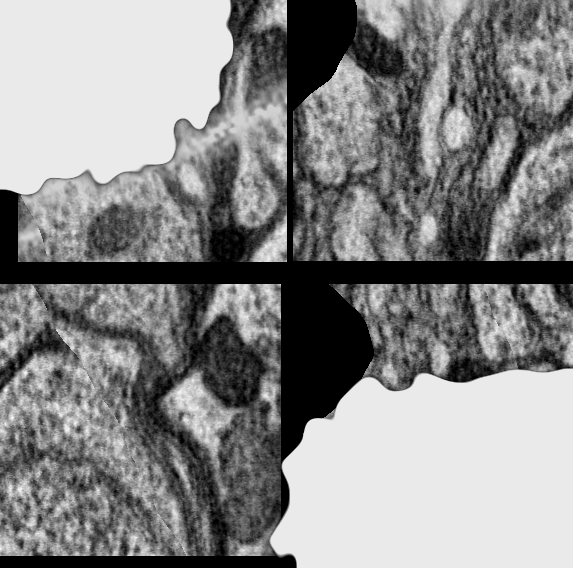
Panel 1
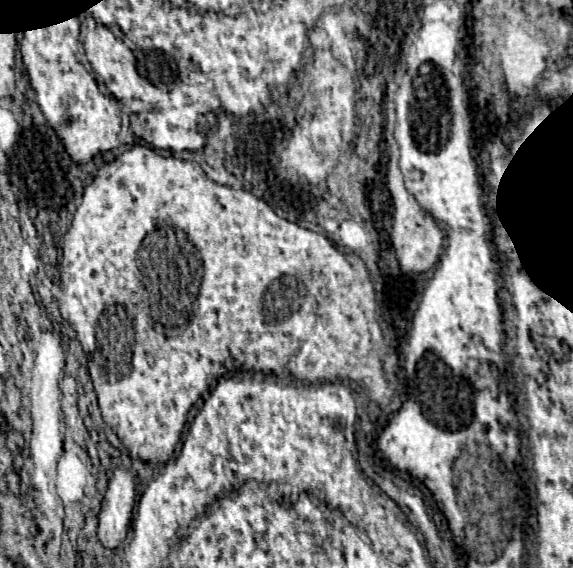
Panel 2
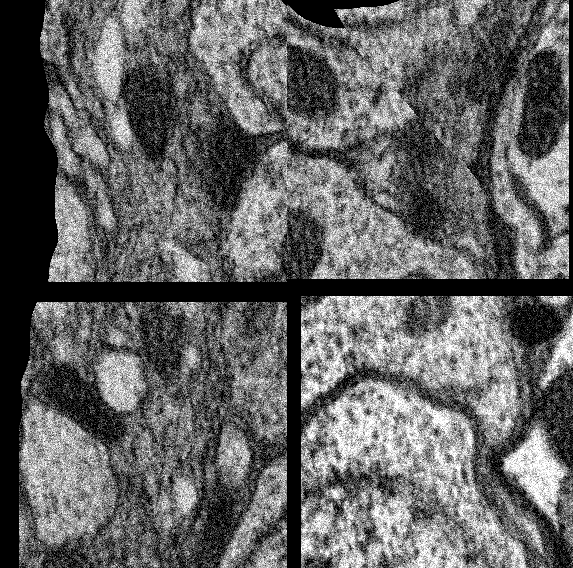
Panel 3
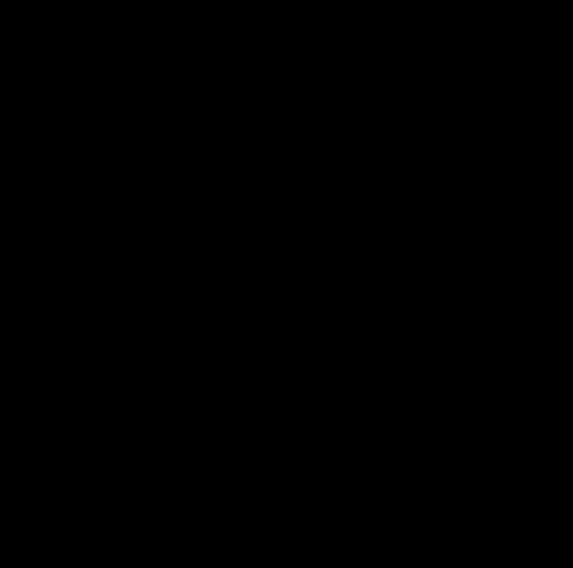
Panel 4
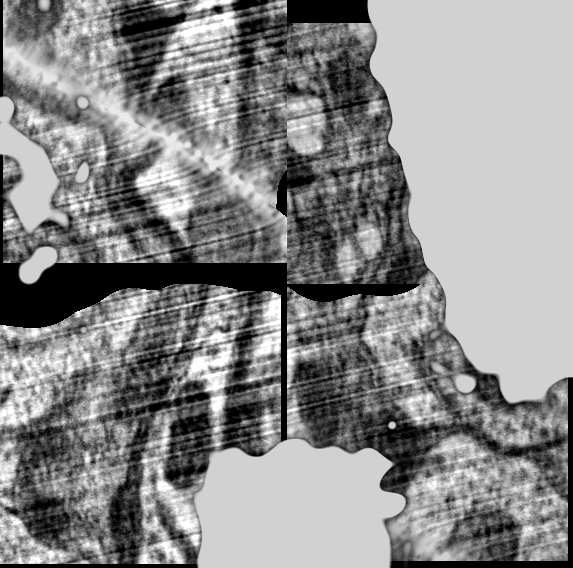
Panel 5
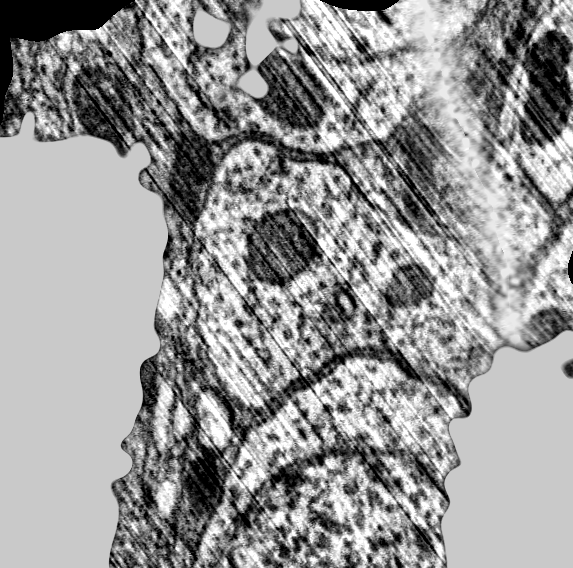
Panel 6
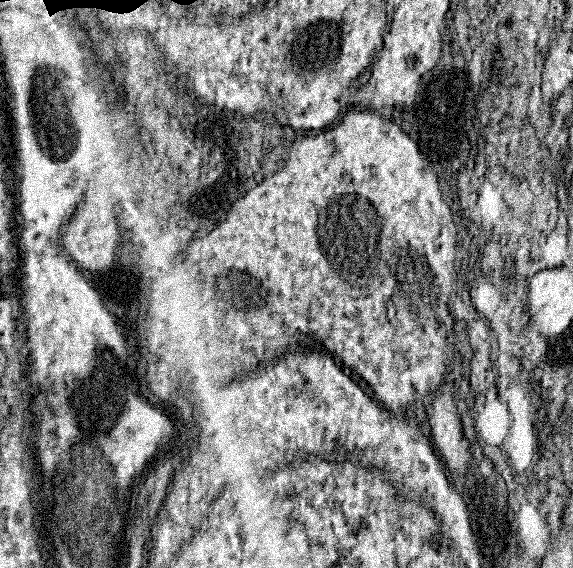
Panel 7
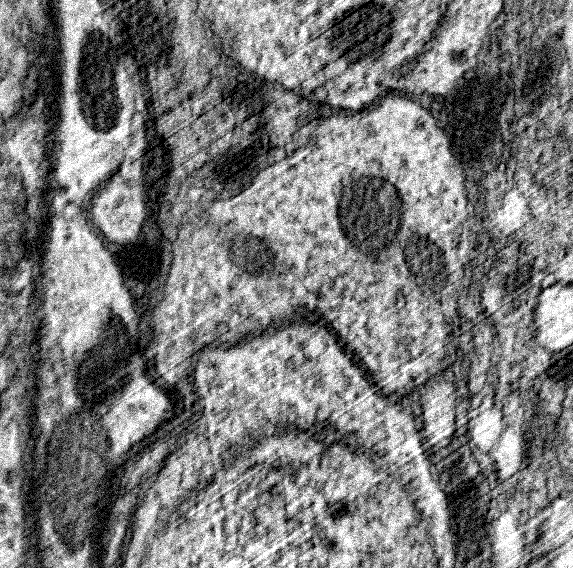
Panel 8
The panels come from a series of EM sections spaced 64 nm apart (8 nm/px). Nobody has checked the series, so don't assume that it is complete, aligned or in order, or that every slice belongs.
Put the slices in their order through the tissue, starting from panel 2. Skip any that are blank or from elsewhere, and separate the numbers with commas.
2, 1, 7, 8, 5, 3, 6

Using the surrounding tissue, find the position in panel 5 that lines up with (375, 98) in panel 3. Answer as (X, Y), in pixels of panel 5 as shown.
(3, 399)

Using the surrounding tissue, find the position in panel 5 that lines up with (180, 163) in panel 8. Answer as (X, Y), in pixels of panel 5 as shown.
(101, 514)

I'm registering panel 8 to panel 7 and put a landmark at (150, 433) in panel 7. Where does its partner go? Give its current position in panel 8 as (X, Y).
(152, 414)

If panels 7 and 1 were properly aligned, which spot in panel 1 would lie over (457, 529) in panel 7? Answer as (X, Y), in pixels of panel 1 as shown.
(500, 234)

